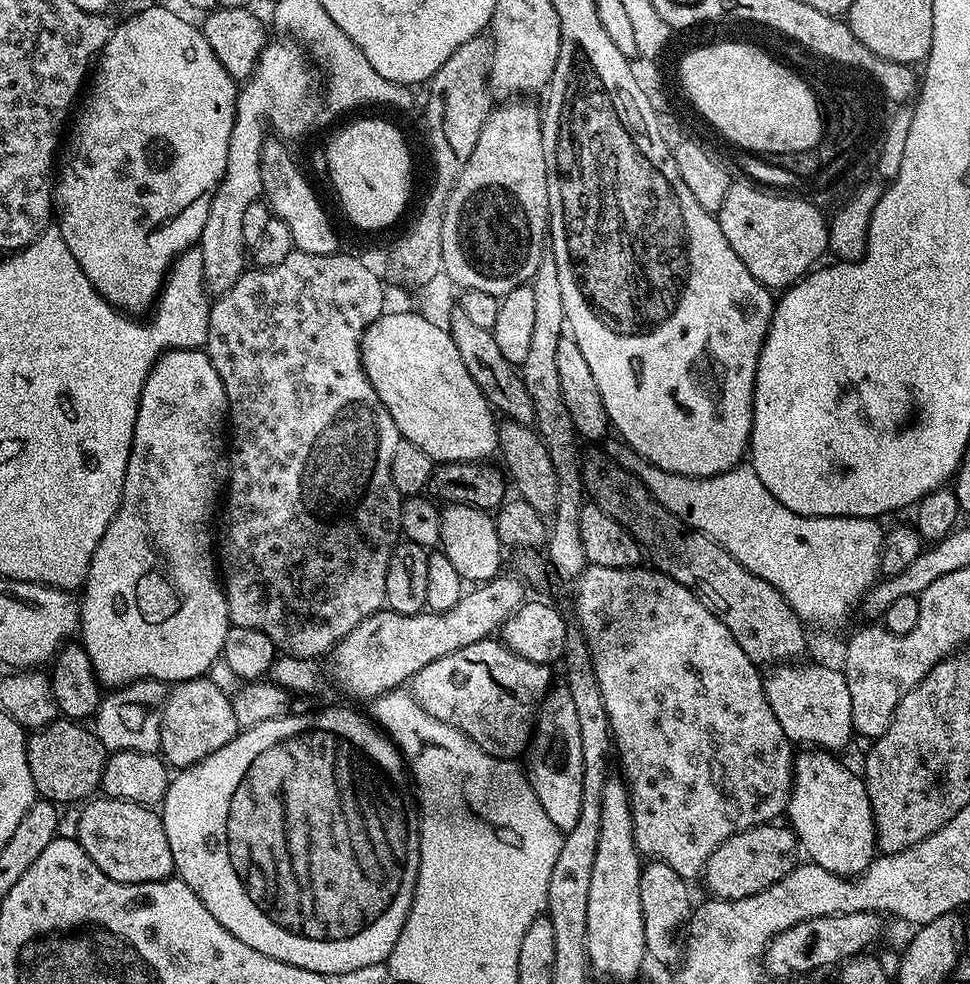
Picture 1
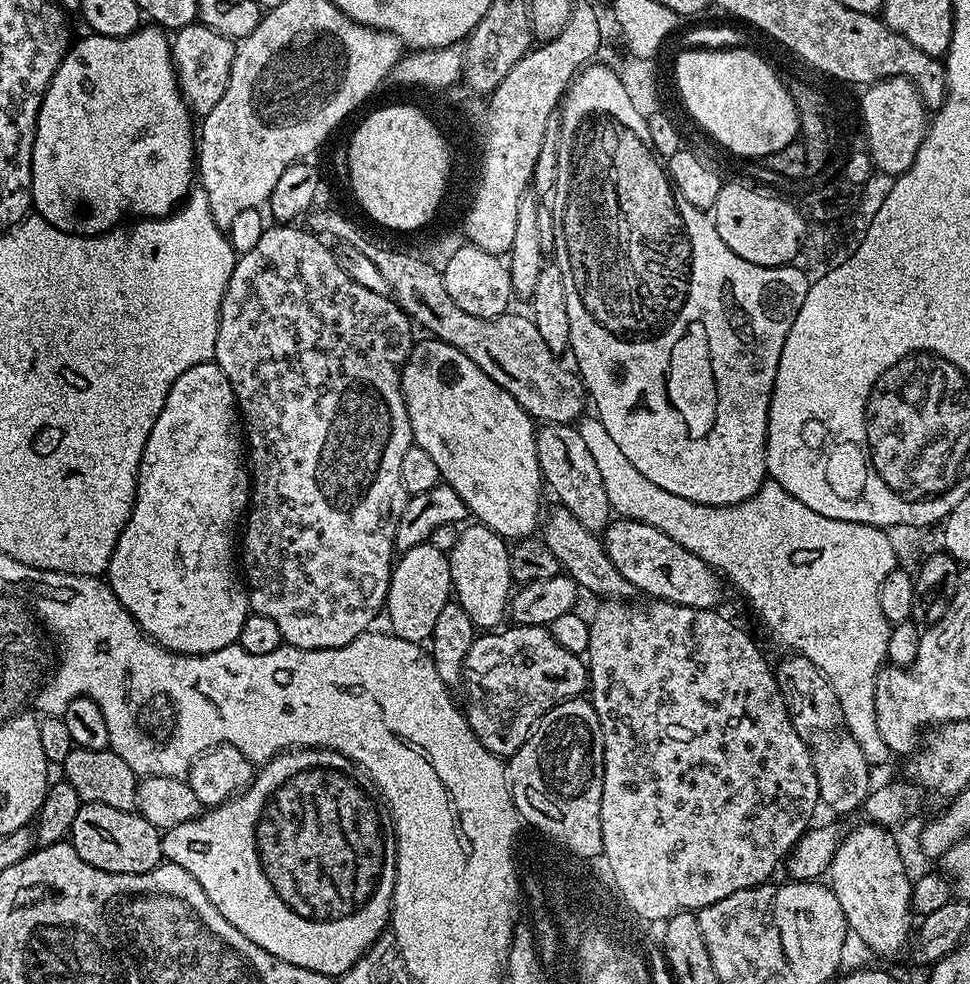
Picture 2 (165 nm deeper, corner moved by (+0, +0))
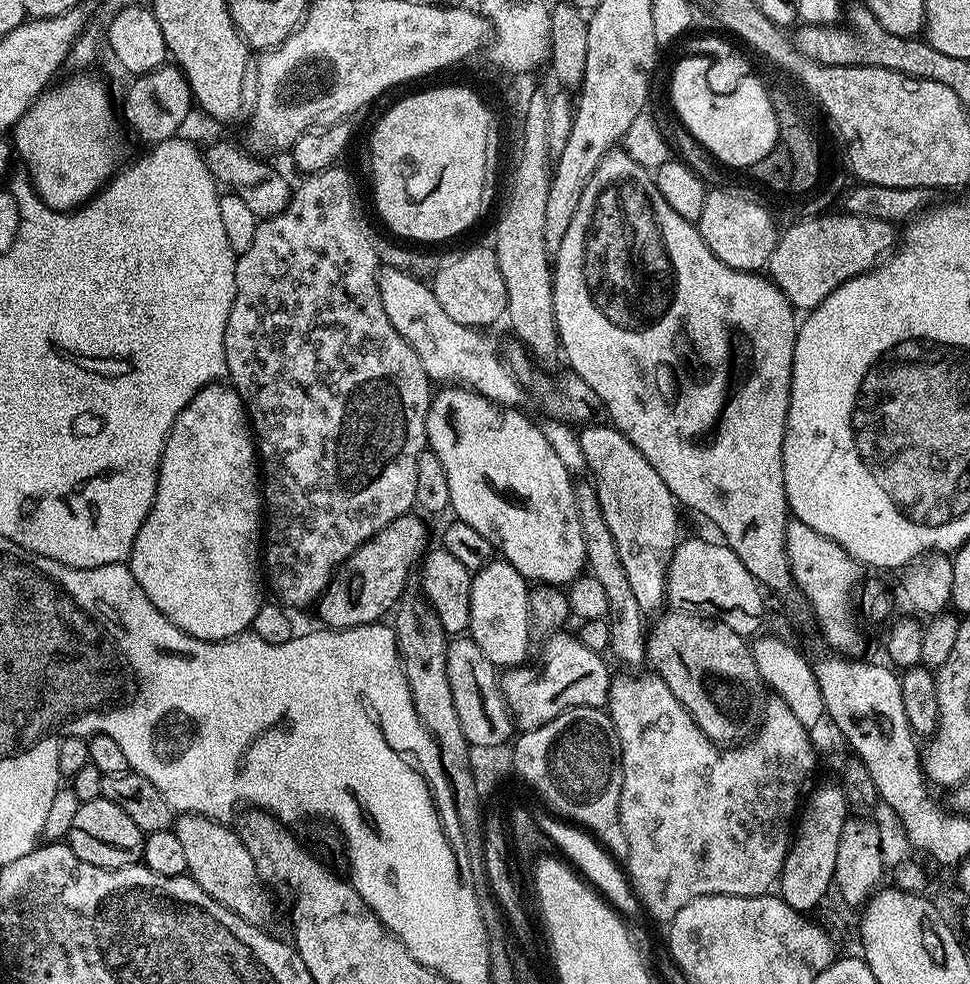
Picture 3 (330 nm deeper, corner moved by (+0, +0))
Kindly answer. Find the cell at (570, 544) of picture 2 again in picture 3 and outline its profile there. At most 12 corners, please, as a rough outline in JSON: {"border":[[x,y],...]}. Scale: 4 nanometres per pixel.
{"border":[[668,610],[647,663],[702,734],[751,741],[766,685],[719,618]]}

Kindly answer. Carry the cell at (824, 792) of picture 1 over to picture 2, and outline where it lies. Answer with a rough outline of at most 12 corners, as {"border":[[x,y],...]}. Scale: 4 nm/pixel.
{"border":[[887,827],[845,831],[830,887],[851,935],[896,956],[913,881]]}

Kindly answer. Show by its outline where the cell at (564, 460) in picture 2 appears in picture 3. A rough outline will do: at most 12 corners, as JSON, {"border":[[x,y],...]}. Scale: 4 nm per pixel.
{"border":[[591,483],[576,484],[587,571],[606,590],[610,652],[647,661],[646,617]]}

